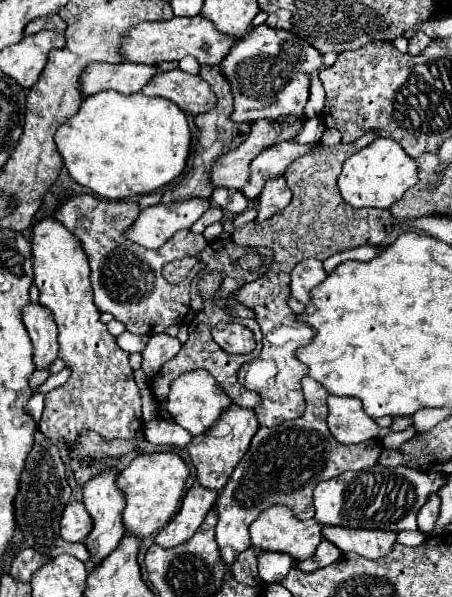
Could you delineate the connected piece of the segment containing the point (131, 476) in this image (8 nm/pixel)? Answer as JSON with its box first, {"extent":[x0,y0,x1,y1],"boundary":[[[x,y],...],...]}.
{"extent":[116,453,190,539],"boundary":[[[150,453],[150,455],[138,455],[116,479],[118,489],[122,489],[126,497],[126,509],[122,511],[122,525],[124,531],[132,537],[144,539],[162,527],[168,525],[170,517],[176,513],[182,495],[184,495],[184,483],[190,475],[190,469],[176,453]]]}

